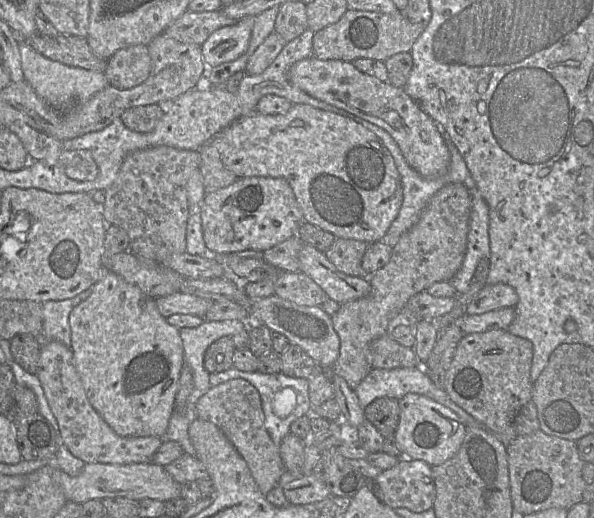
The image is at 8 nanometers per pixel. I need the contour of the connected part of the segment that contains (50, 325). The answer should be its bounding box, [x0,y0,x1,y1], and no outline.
[36,289,91,348]

